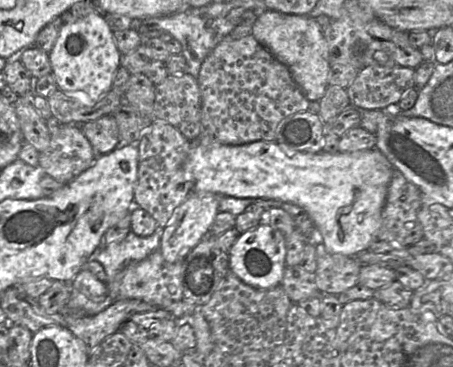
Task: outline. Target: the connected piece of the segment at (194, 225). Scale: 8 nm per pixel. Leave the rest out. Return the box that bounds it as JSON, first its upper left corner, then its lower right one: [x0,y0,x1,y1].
[159,192,222,263]

